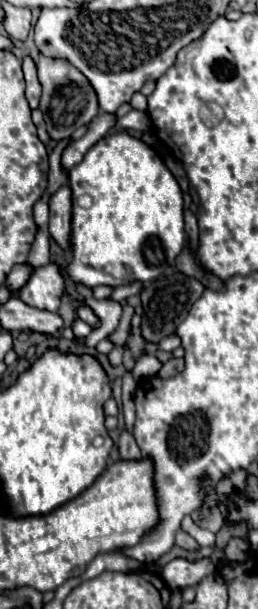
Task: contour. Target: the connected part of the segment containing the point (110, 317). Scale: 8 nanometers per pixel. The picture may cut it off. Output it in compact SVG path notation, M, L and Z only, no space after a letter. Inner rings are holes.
M94 297L86 299L86 305L100 319L100 325L94 327L92 333L86 337L86 345L94 347L118 329L118 321L120 321L120 315L122 315L122 305L118 301L112 301L112 299L94 299Z

